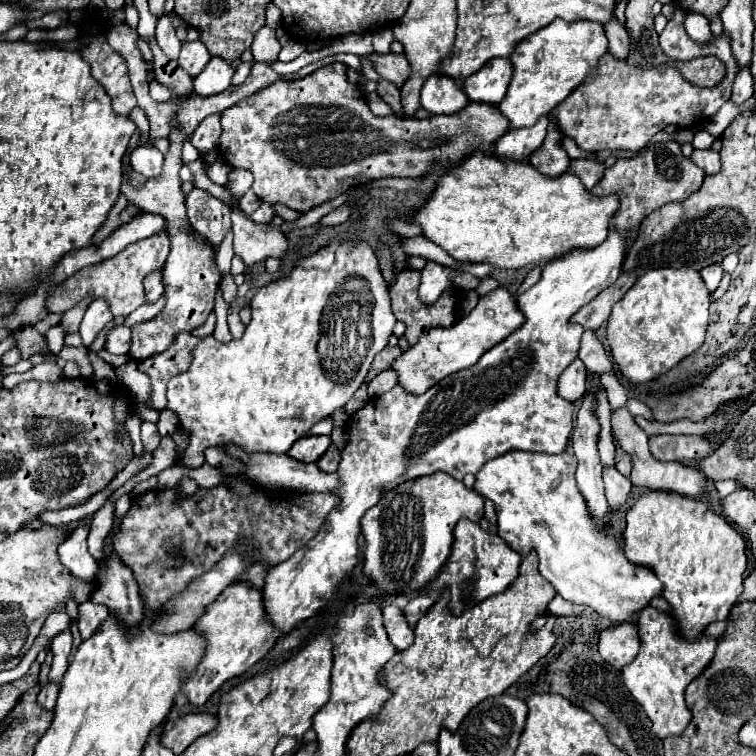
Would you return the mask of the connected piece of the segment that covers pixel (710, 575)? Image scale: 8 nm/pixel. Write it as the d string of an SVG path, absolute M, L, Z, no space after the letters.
M646 492L626 514L624 554L630 562L648 566L664 584L662 596L672 606L682 634L696 638L706 624L726 620L742 594L746 542L702 500L676 492Z

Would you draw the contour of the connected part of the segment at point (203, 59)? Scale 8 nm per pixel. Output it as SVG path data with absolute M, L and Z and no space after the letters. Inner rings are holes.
M196 40L196 42L184 42L180 56L178 56L178 64L190 74L190 76L198 76L202 72L202 68L208 64L210 60L210 52L206 50L206 46Z

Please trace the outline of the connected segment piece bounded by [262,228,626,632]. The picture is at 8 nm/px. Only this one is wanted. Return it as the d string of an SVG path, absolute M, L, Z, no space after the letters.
M610 228L608 238L600 246L596 246L596 250L572 250L562 258L554 258L554 262L546 262L546 266L542 268L542 278L516 298L518 308L526 318L522 328L512 332L498 346L490 348L490 352L486 352L472 368L464 368L462 372L446 376L424 394L406 394L406 390L396 384L382 396L370 398L364 408L350 416L350 420L346 422L348 446L342 450L342 460L336 470L342 486L334 494L340 496L340 504L328 514L322 530L306 546L302 546L292 554L292 558L280 562L270 570L266 584L262 586L268 620L274 622L280 632L296 628L302 620L314 616L332 600L336 586L350 574L356 564L356 538L360 534L360 518L380 500L382 492L406 480L434 472L446 472L452 478L462 480L466 474L476 474L488 460L510 450L534 450L548 454L564 452L570 430L574 428L574 404L566 402L558 394L558 378L564 368L578 356L580 338L584 332L582 326L570 324L570 316L618 280L624 248L624 234Z

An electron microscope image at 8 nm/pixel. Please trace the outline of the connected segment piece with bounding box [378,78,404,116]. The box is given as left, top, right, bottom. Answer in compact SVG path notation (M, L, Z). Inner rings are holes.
M380 78L380 80L378 80L378 94L380 94L382 100L394 110L396 116L404 116L404 114L402 114L402 104L400 104L400 92L398 92L398 88L396 88L392 82Z

